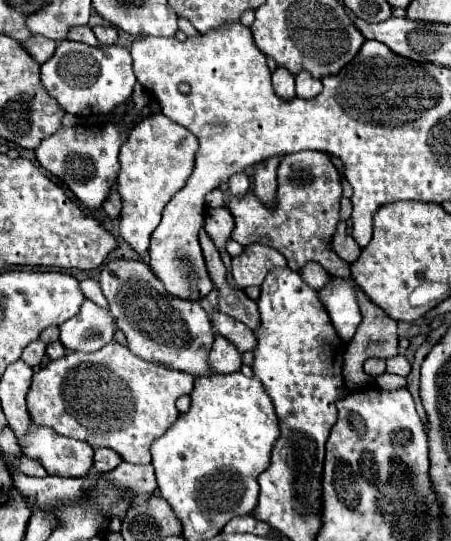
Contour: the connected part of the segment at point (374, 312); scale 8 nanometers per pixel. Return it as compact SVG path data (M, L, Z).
M356 286L358 290L358 304L360 304L360 310L362 310L362 324L358 326L358 332L356 336L352 338L352 342L348 344L346 348L346 354L344 354L344 368L342 368L342 374L344 374L344 380L346 380L346 386L356 392L360 390L364 384L370 382L370 376L364 372L364 362L372 356L376 358L390 358L390 356L396 356L398 354L398 334L396 334L396 322L392 318L388 318L376 304L372 304L368 298L362 296L362 290Z

